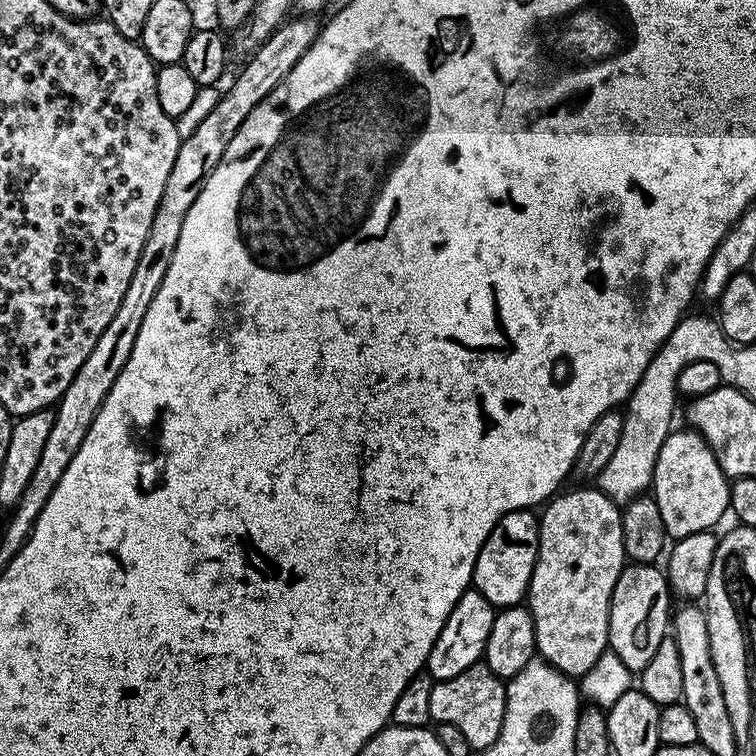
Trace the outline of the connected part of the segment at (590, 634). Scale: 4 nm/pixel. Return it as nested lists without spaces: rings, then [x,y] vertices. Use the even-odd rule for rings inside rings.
[[[576,486],[571,489],[573,492],[567,492],[567,490],[561,491],[559,494],[552,497],[551,500],[547,501],[543,505],[542,511],[539,513],[538,519],[540,521],[540,545],[538,546],[538,554],[536,555],[536,565],[532,571],[532,577],[528,583],[528,595],[526,597],[526,607],[529,612],[531,612],[534,618],[534,630],[536,631],[536,650],[537,653],[542,657],[545,664],[551,664],[552,667],[558,669],[560,672],[564,673],[566,676],[571,676],[573,678],[581,678],[586,675],[588,671],[598,662],[598,658],[603,655],[603,653],[608,648],[608,611],[610,610],[610,598],[612,597],[612,591],[614,590],[614,582],[618,582],[618,574],[622,571],[626,563],[626,557],[624,554],[624,543],[622,542],[622,522],[620,521],[622,512],[616,503],[612,501],[611,498],[606,495],[606,493],[601,492],[599,487],[596,486]]]

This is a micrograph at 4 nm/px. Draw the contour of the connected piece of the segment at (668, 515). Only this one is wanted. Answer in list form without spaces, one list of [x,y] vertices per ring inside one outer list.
[[[673,430],[666,442],[662,442],[650,489],[658,502],[658,510],[662,510],[664,531],[672,538],[715,529],[715,524],[730,508],[730,481],[718,466],[716,455],[695,430],[687,431]]]

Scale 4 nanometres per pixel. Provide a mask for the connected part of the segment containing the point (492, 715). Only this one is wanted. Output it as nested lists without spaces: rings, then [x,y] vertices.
[[[477,662],[454,678],[433,683],[430,690],[430,714],[433,721],[458,726],[473,750],[479,750],[490,747],[498,738],[507,701],[508,689],[505,681],[496,676],[488,664]]]

